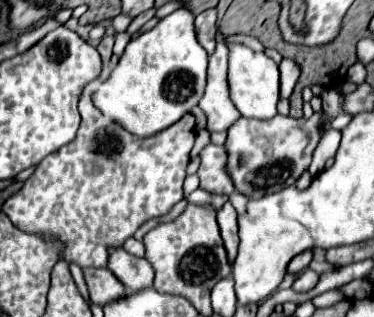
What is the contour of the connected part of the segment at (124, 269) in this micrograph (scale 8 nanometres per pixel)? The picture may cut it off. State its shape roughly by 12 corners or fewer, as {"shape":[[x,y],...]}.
{"shape":[[122,247],[110,249],[108,269],[128,293],[152,287],[154,269]]}

